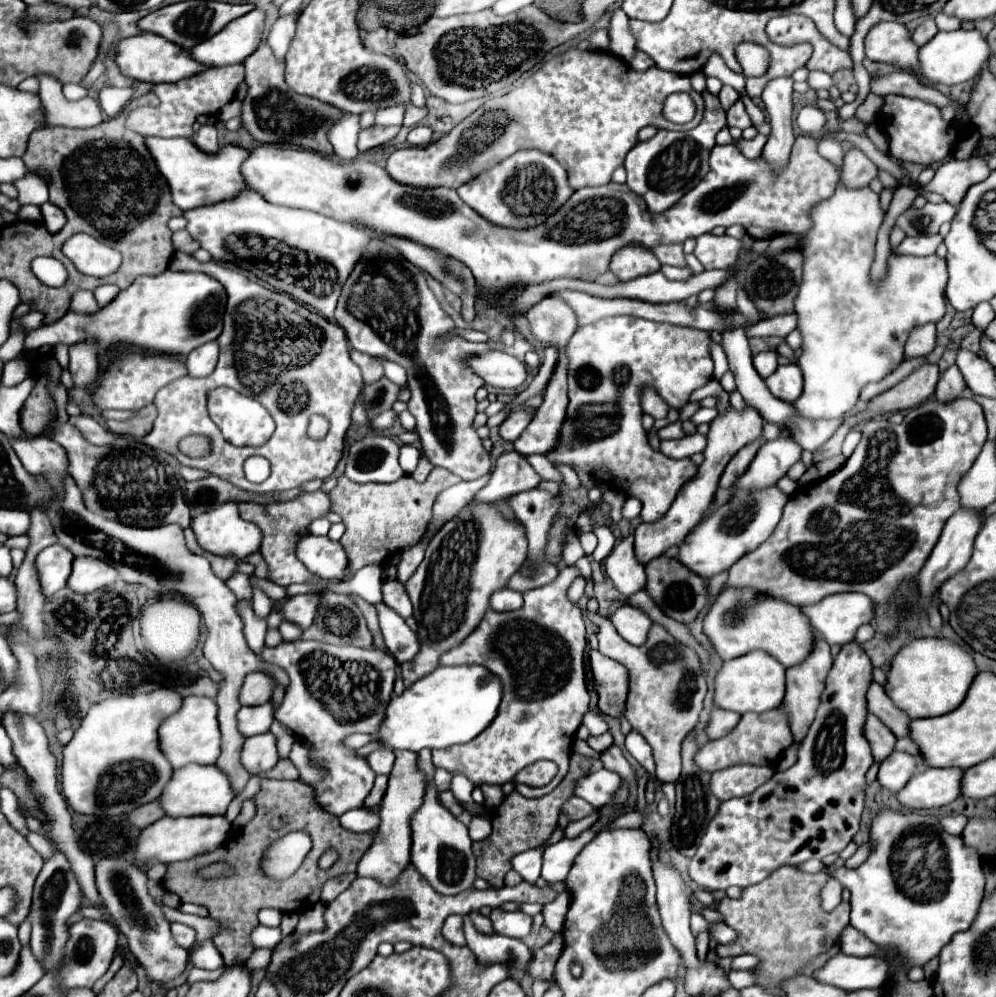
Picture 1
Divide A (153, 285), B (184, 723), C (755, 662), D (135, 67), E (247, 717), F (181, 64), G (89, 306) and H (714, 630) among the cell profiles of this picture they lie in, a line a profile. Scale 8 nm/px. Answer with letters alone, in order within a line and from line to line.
A
B
C
D F
E
G
H

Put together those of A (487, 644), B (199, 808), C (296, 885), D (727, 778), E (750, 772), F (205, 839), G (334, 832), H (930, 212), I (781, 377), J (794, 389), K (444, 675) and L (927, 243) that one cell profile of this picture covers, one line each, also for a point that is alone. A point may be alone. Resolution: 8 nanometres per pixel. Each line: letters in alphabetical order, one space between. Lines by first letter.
A
B
C G
D E
F
H
I J
K
L

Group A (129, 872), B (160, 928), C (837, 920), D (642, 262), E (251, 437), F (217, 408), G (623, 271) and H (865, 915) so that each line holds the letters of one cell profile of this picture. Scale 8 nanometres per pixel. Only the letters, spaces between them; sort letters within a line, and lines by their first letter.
A B
C
D G
E F
H

